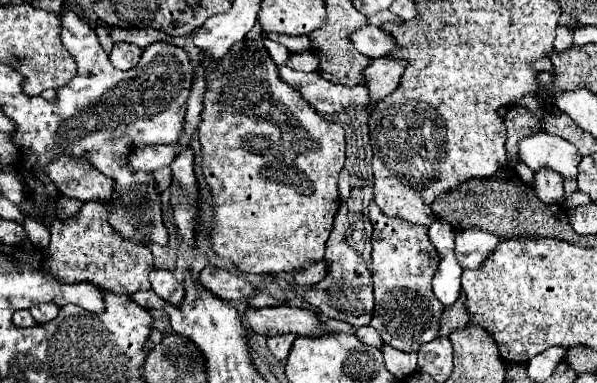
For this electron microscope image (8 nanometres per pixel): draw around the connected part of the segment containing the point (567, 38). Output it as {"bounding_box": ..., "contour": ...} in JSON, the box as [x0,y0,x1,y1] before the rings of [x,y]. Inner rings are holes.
{"bounding_box":[553,26,573,52],"contour":[[[559,26],[553,48],[555,48],[557,52],[561,52],[561,50],[567,50],[571,44],[573,44],[573,30],[571,30],[571,28],[565,28],[565,26]]]}

